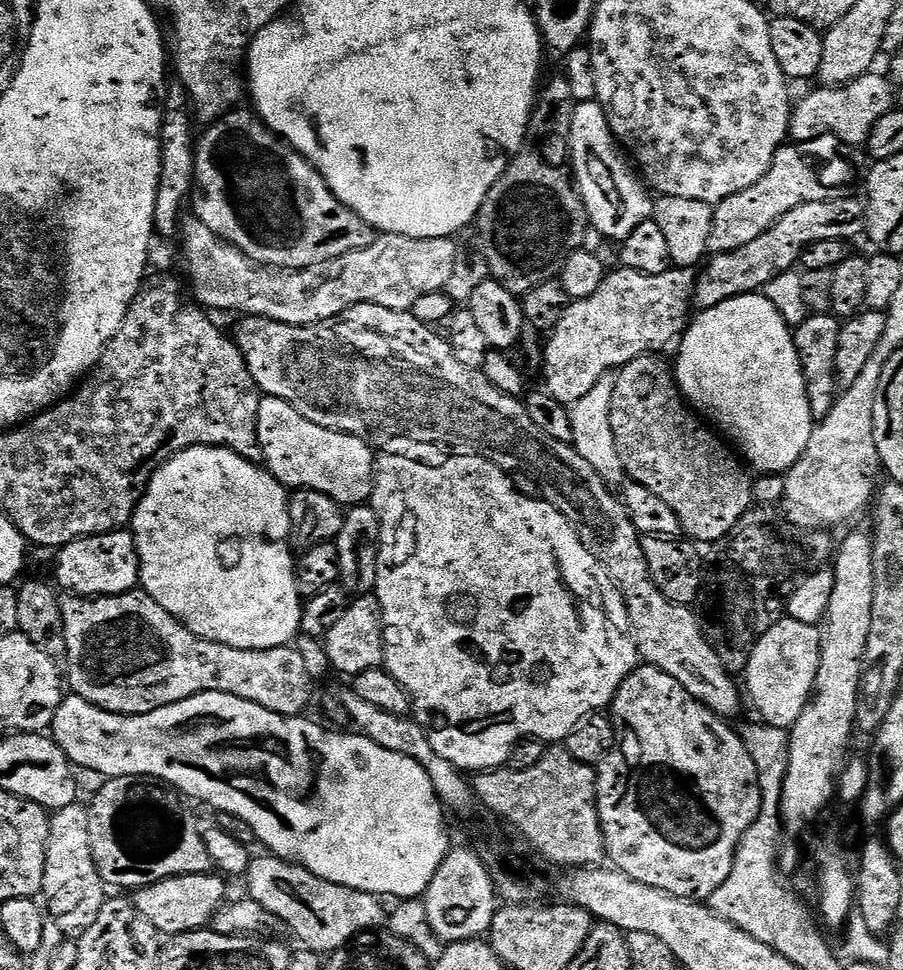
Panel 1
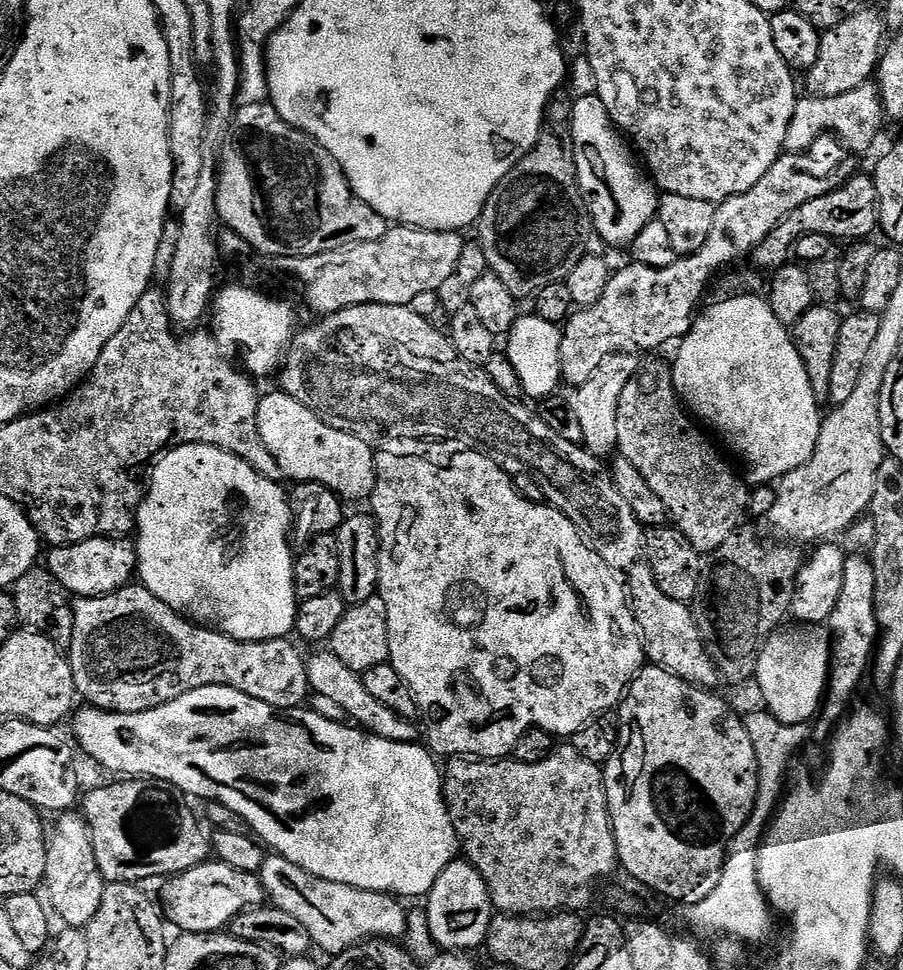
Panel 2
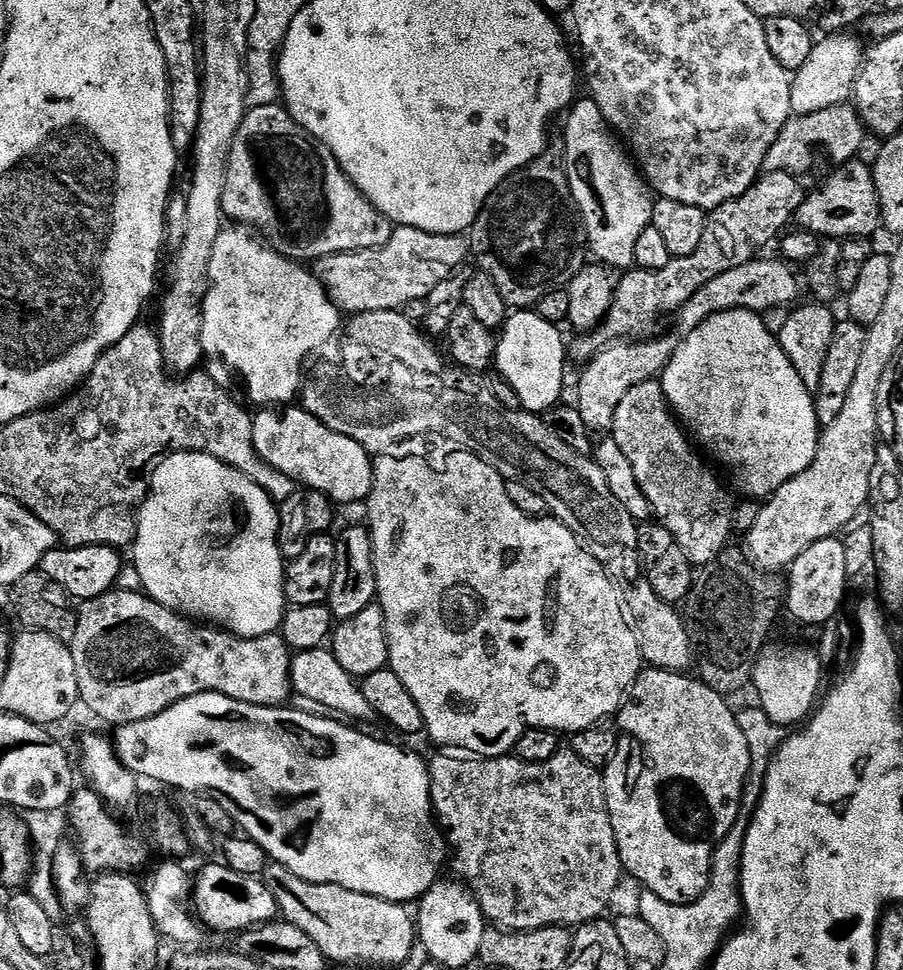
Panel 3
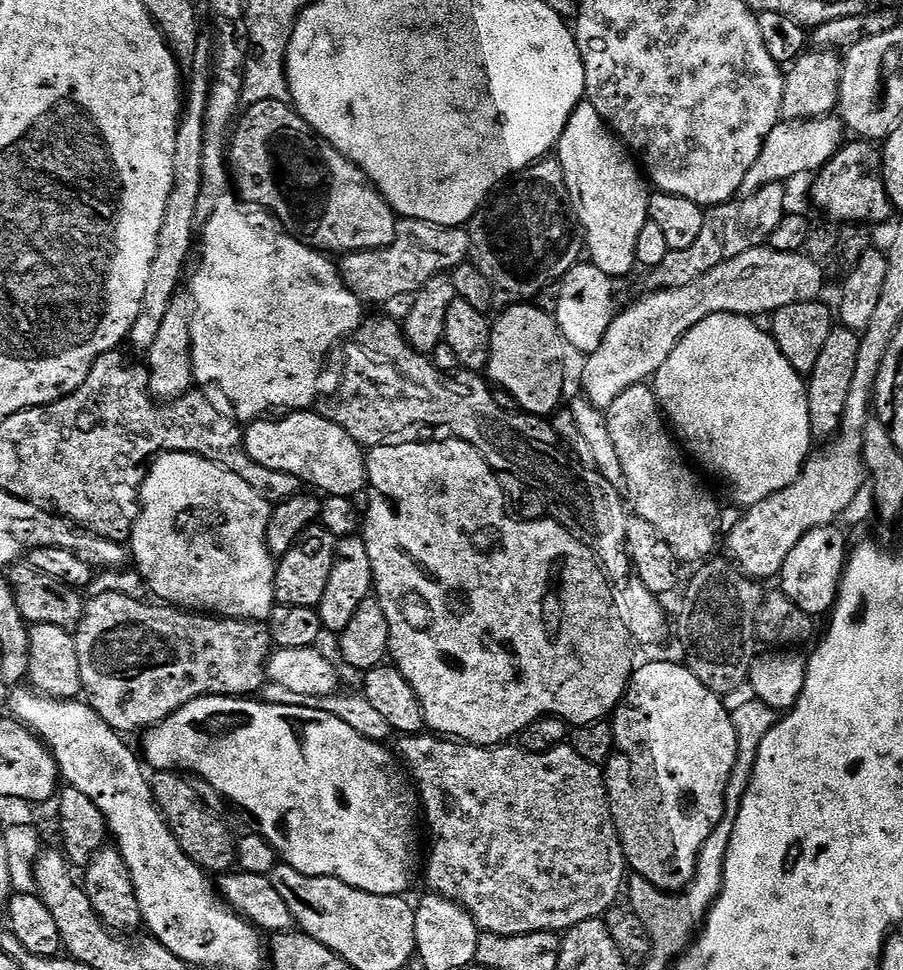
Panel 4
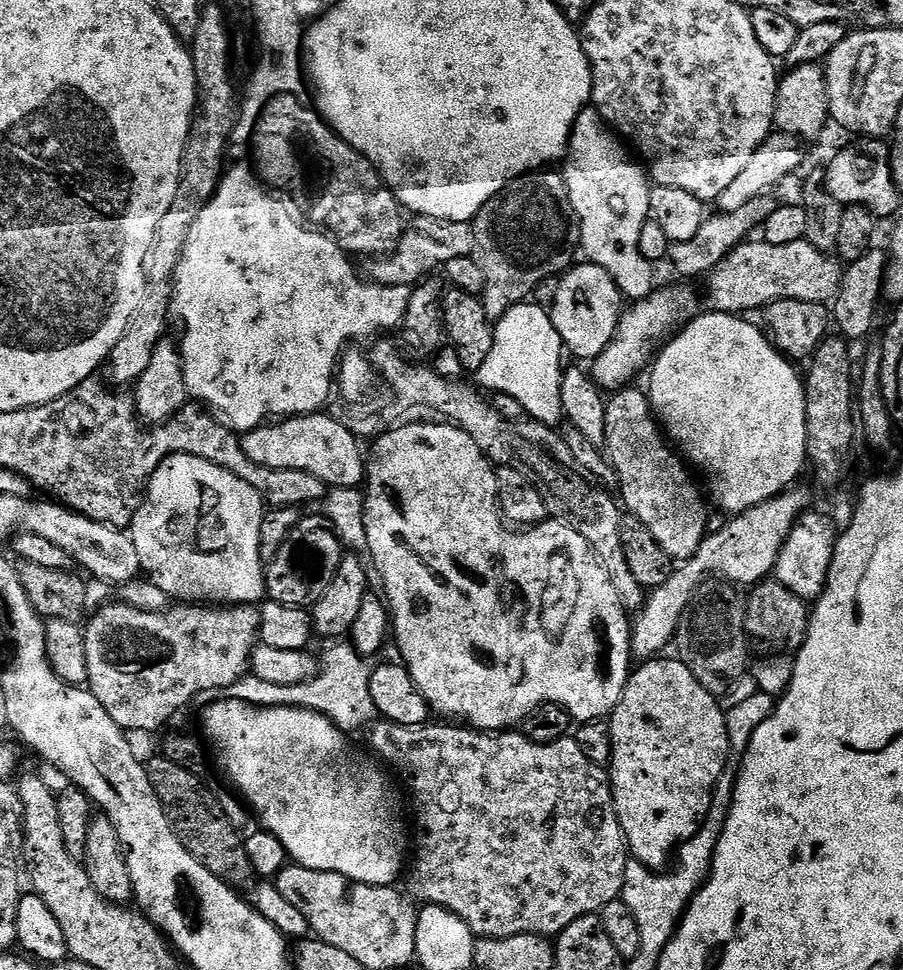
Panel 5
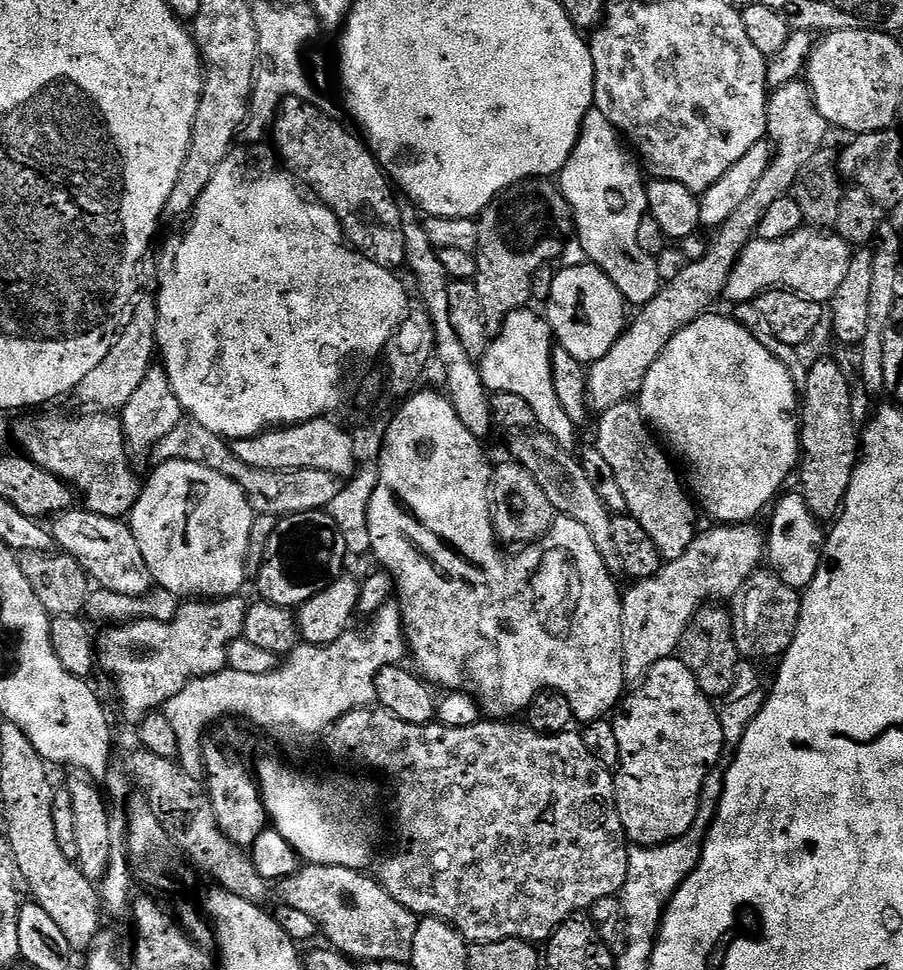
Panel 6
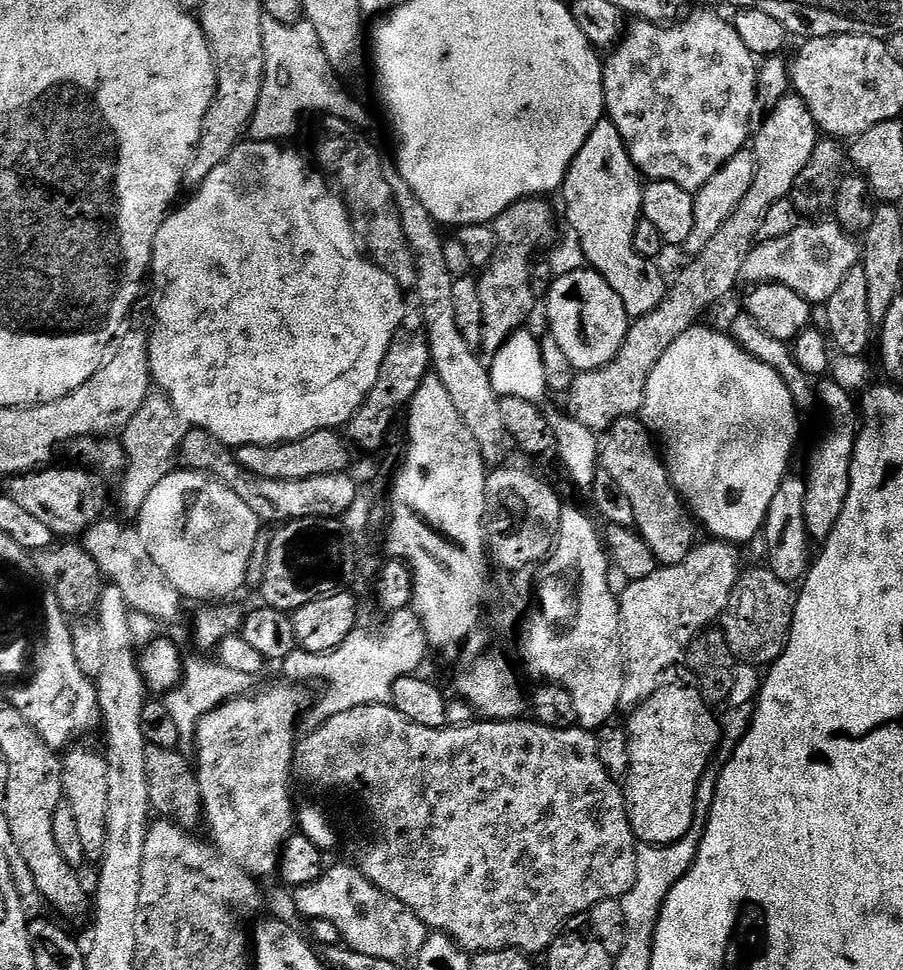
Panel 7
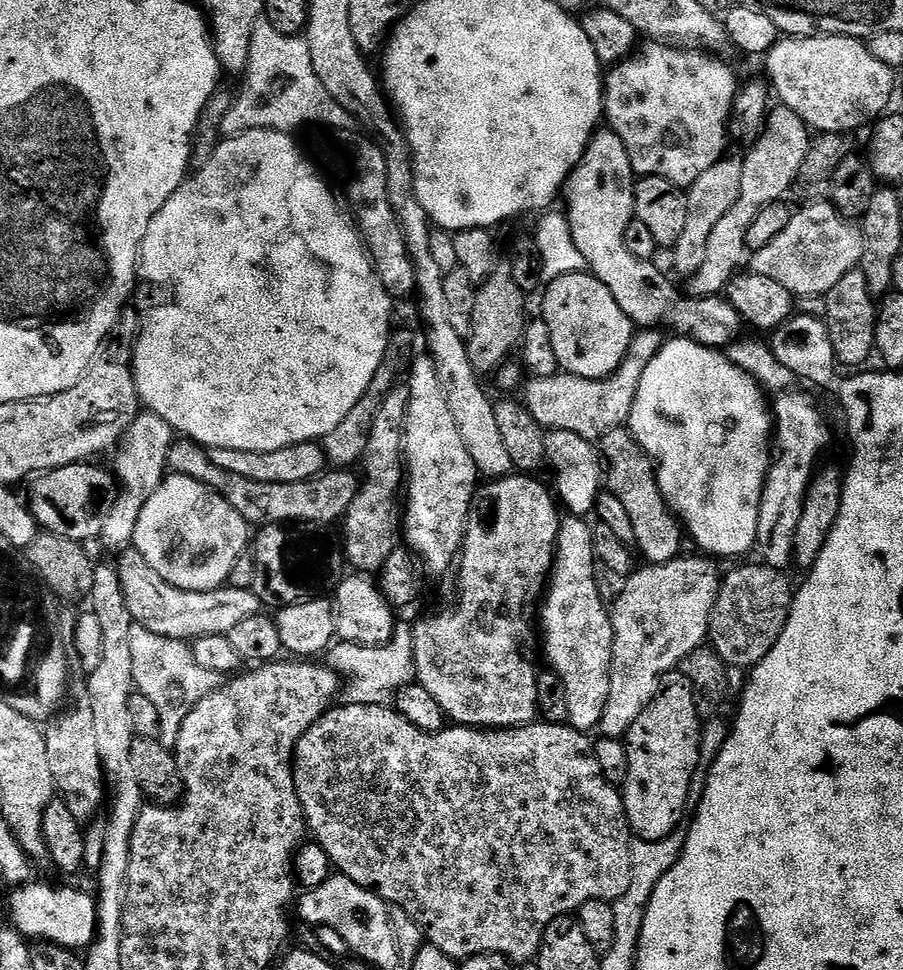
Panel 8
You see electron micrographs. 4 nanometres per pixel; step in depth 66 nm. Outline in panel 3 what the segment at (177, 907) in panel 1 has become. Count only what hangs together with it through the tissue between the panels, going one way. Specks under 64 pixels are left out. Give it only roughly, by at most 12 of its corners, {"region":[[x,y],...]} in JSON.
{"region":[[223,862],[195,873],[190,903],[220,932],[280,916],[263,878]]}

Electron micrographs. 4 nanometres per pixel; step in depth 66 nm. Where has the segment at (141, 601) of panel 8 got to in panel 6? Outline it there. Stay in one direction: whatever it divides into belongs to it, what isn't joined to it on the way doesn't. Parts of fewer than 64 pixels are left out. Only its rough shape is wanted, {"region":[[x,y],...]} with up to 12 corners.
{"region":[[55,517],[55,547],[99,587],[149,595],[154,581],[124,520]]}

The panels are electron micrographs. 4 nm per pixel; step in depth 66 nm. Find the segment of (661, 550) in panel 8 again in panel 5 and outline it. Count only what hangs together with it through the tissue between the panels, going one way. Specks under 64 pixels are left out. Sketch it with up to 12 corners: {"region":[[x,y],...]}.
{"region":[[647,395],[606,404],[623,507],[671,560],[710,532],[705,493]]}

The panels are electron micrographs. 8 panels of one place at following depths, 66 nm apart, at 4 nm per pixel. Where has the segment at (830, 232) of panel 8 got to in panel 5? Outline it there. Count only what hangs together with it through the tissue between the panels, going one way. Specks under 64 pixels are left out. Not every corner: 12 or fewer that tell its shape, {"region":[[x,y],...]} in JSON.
{"region":[[806,239],[740,244],[708,280],[713,312],[827,305],[842,268]]}

